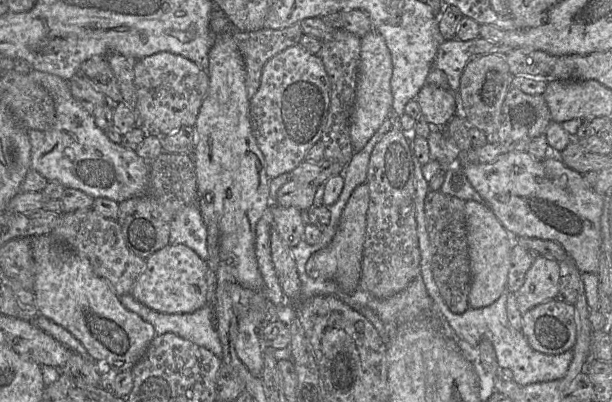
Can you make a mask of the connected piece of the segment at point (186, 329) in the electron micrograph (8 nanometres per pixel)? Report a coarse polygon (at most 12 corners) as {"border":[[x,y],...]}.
{"border":[[131,294],[119,296],[128,310],[221,359],[211,305],[192,313],[161,313]]}

